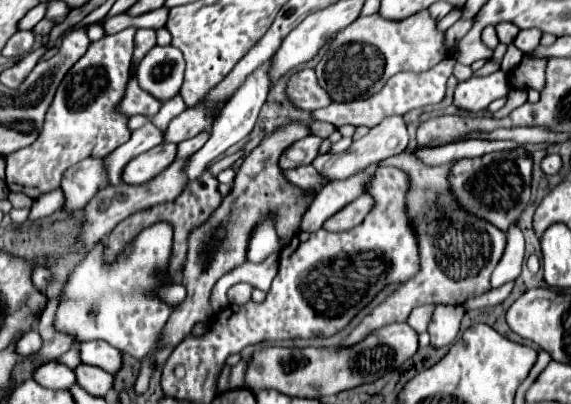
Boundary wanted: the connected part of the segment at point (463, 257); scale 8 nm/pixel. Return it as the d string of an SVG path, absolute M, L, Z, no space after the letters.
M420 145L416 149L406 149L400 155L388 157L378 165L398 167L404 173L408 173L410 187L406 193L406 213L418 237L420 269L410 281L402 283L390 297L386 297L376 309L372 309L372 313L366 315L360 321L360 325L352 329L352 333L340 343L340 347L350 347L362 341L372 329L378 329L396 321L406 321L414 307L420 307L426 303L456 305L466 301L470 295L482 295L492 289L490 275L504 253L506 233L502 233L494 225L488 225L488 221L482 221L480 217L470 217L466 209L458 209L458 201L454 201L454 193L450 193L450 181L448 181L448 173L454 161L438 167L428 167L416 157L418 149Z

